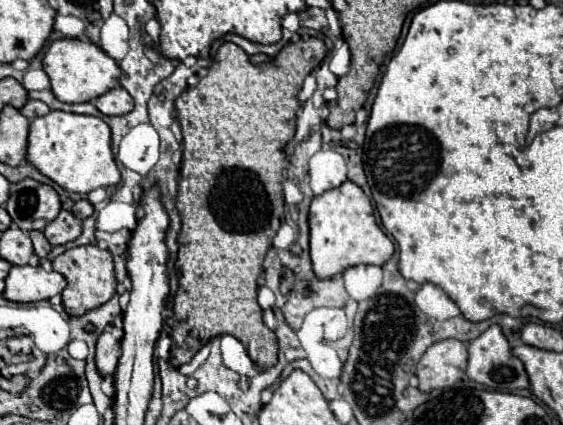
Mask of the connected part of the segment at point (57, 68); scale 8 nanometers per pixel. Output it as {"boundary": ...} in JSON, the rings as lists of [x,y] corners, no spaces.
{"boundary":[[[58,39],[52,41],[44,55],[44,71],[50,77],[50,85],[54,95],[64,103],[86,103],[94,101],[102,93],[116,87],[120,77],[118,63],[106,55],[98,45],[84,39]]]}

